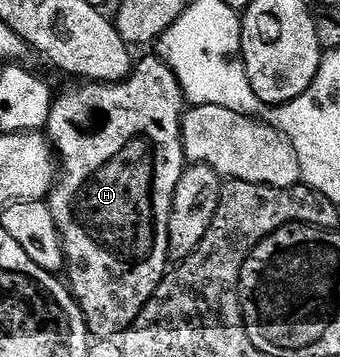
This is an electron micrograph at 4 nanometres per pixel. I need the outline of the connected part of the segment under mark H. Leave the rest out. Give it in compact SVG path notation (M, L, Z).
M156 55L145 57L132 67L132 71L120 82L83 82L71 84L63 95L56 97L51 104L51 111L45 127L46 137L57 155L57 177L45 201L51 210L53 224L59 230L59 239L63 245L65 259L66 281L77 303L78 313L82 321L87 323L87 329L96 339L114 339L122 335L128 326L135 323L135 318L145 308L145 304L157 292L161 280L169 269L169 212L171 211L171 197L181 180L185 169L185 155L183 152L183 115L185 113L185 99L183 89L176 76L163 60Z

